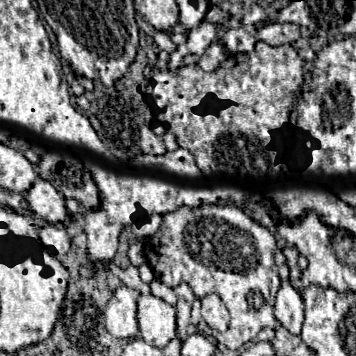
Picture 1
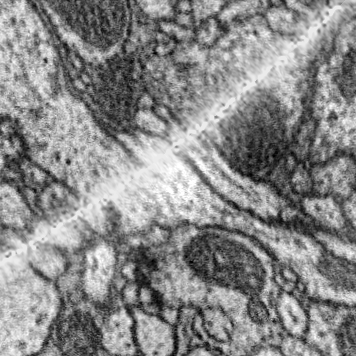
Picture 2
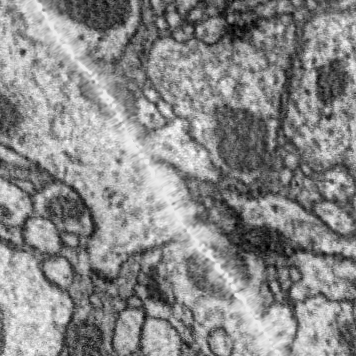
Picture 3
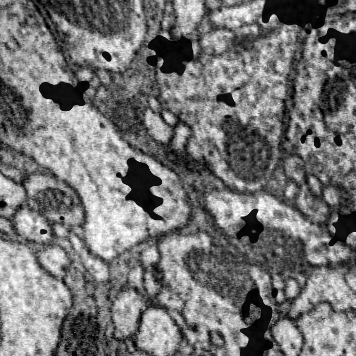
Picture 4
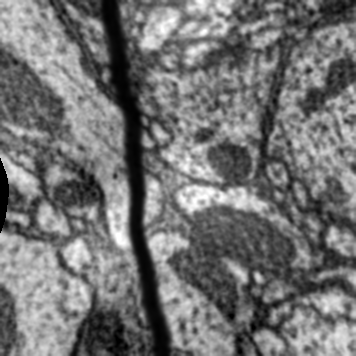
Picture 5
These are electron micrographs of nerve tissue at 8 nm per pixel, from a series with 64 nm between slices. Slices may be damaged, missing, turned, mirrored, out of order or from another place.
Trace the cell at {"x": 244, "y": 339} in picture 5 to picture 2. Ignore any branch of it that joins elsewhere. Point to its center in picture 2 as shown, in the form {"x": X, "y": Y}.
{"x": 296, "y": 351}

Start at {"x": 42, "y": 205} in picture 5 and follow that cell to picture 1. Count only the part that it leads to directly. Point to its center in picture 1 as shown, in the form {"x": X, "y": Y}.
{"x": 44, "y": 200}

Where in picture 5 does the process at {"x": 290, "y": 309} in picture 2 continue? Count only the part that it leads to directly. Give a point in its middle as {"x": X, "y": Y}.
{"x": 271, "y": 345}

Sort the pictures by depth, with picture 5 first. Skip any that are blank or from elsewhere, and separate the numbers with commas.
5, 4, 3, 1, 2

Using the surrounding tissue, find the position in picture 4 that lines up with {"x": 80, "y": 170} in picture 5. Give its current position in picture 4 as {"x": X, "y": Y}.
{"x": 54, "y": 176}

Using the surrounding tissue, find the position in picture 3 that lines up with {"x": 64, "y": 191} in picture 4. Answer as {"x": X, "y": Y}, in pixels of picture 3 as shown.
{"x": 69, "y": 199}

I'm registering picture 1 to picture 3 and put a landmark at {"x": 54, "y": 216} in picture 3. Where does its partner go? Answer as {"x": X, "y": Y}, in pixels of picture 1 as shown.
{"x": 53, "y": 180}

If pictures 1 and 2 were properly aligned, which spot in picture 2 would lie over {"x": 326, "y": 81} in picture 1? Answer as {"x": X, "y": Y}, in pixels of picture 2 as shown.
{"x": 339, "y": 56}

